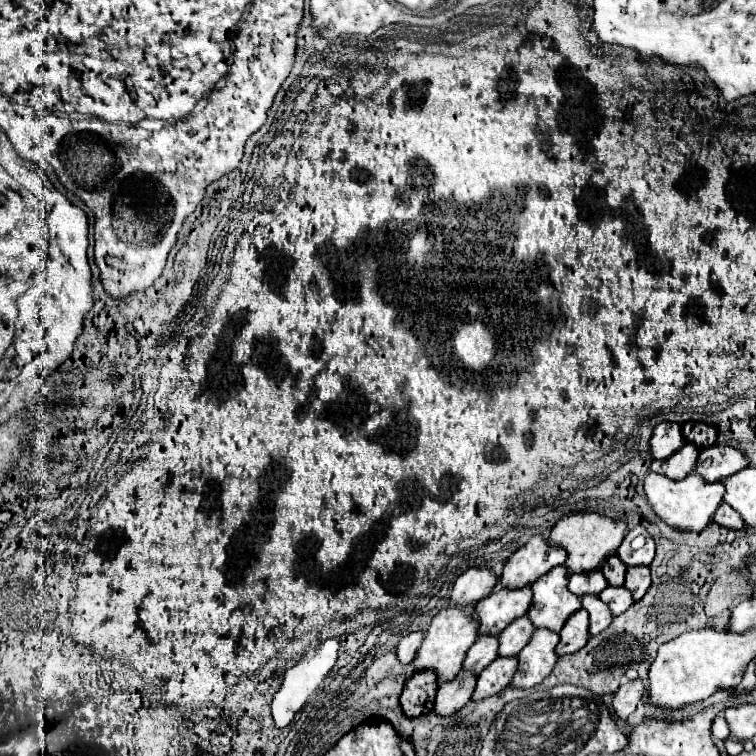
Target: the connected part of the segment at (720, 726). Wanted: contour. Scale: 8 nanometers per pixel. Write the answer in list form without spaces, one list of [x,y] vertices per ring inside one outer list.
[[[718,714],[712,722],[712,736],[718,738],[718,740],[726,740],[730,736],[730,730],[726,726],[726,720],[724,720],[724,714]]]

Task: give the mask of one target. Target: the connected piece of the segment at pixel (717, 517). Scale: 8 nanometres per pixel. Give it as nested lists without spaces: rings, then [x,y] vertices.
[[[724,502],[720,504],[720,508],[714,514],[714,522],[724,526],[724,528],[730,528],[730,530],[742,530],[744,528],[742,516],[736,510],[732,510],[730,506],[726,506]]]

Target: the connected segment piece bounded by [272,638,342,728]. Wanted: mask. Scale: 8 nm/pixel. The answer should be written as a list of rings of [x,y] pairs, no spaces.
[[[328,638],[324,642],[320,642],[316,648],[308,650],[304,654],[304,658],[292,666],[286,674],[284,674],[284,682],[280,686],[280,690],[274,694],[274,700],[272,700],[272,718],[276,722],[278,728],[286,728],[292,718],[296,716],[296,712],[304,706],[304,702],[308,700],[310,694],[316,692],[316,688],[326,680],[326,676],[332,672],[332,668],[336,666],[336,660],[338,660],[338,652],[340,652],[340,644],[342,640],[340,638]]]

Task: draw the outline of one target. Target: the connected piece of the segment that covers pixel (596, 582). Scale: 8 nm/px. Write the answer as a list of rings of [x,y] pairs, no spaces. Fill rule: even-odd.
[[[592,570],[590,574],[572,574],[570,576],[570,584],[568,584],[568,590],[572,594],[576,594],[578,598],[586,596],[586,594],[594,594],[598,596],[604,588],[608,586],[606,578],[602,576],[600,570]]]

